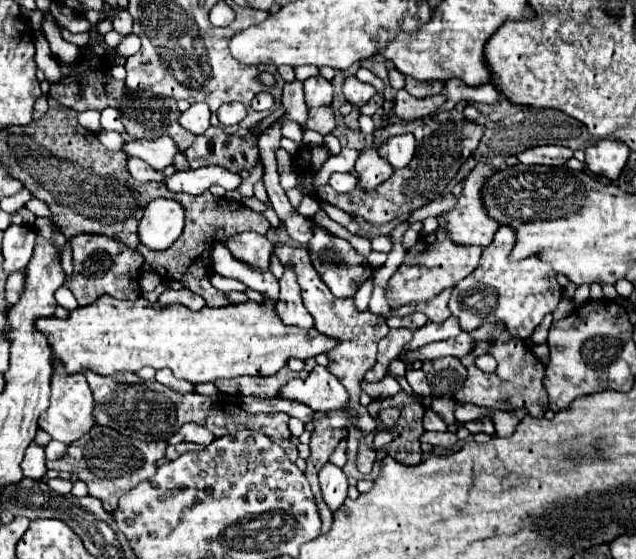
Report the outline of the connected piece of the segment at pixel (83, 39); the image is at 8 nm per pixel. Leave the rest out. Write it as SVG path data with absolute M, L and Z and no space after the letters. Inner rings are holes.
M60 27L60 31L66 41L75 44L80 48L83 48L91 43L90 31L74 34L64 30L62 27Z

